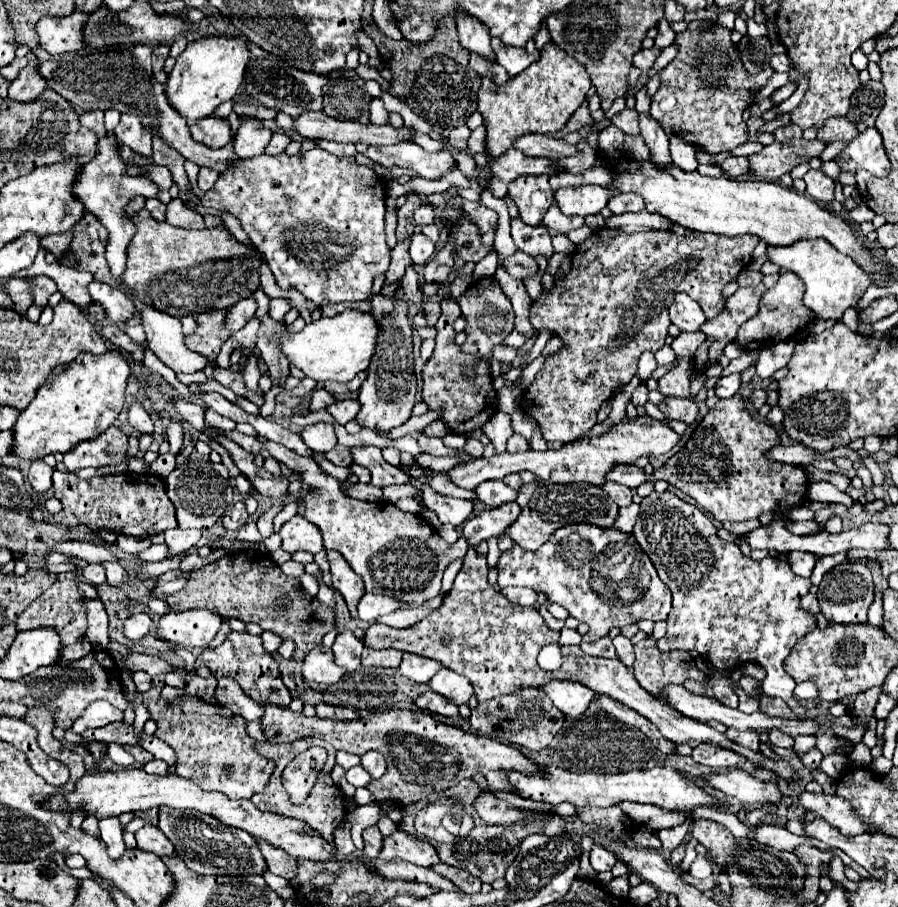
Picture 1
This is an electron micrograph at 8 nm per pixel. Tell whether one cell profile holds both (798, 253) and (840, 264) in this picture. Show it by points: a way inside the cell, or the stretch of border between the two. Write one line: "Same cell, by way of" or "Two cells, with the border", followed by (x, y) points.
Same cell, by way of (820, 259)

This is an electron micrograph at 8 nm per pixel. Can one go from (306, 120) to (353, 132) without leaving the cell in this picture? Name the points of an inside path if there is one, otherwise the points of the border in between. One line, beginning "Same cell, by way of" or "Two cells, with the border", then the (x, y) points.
Same cell, by way of (329, 129)

